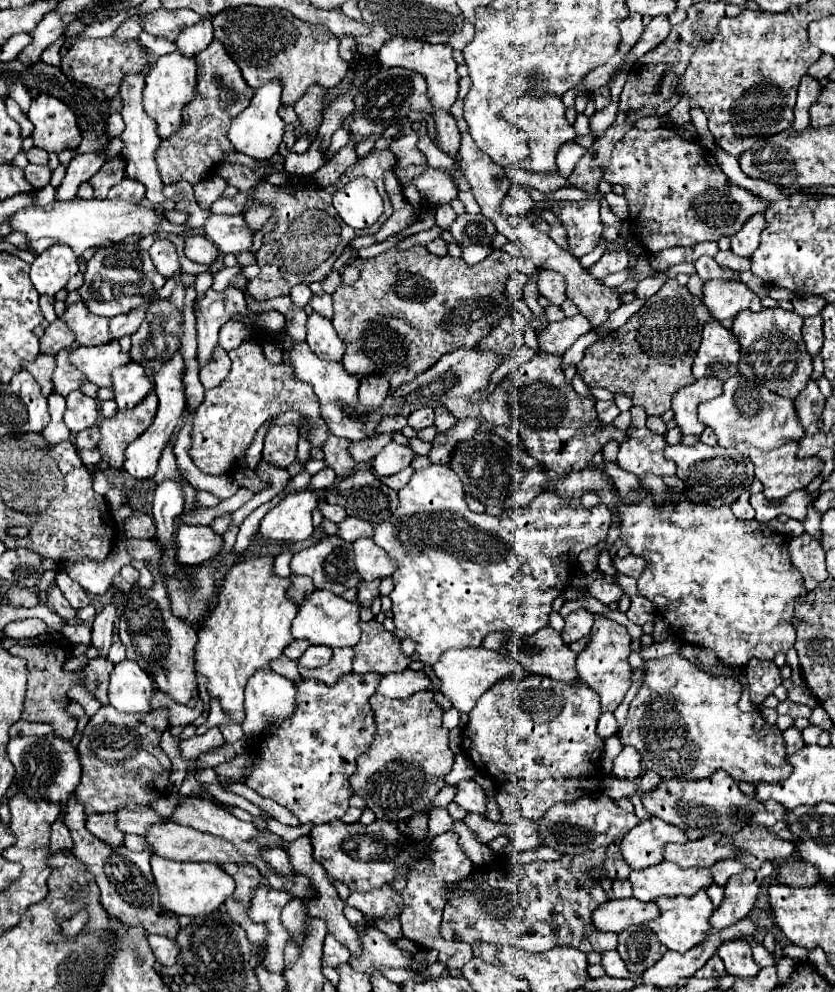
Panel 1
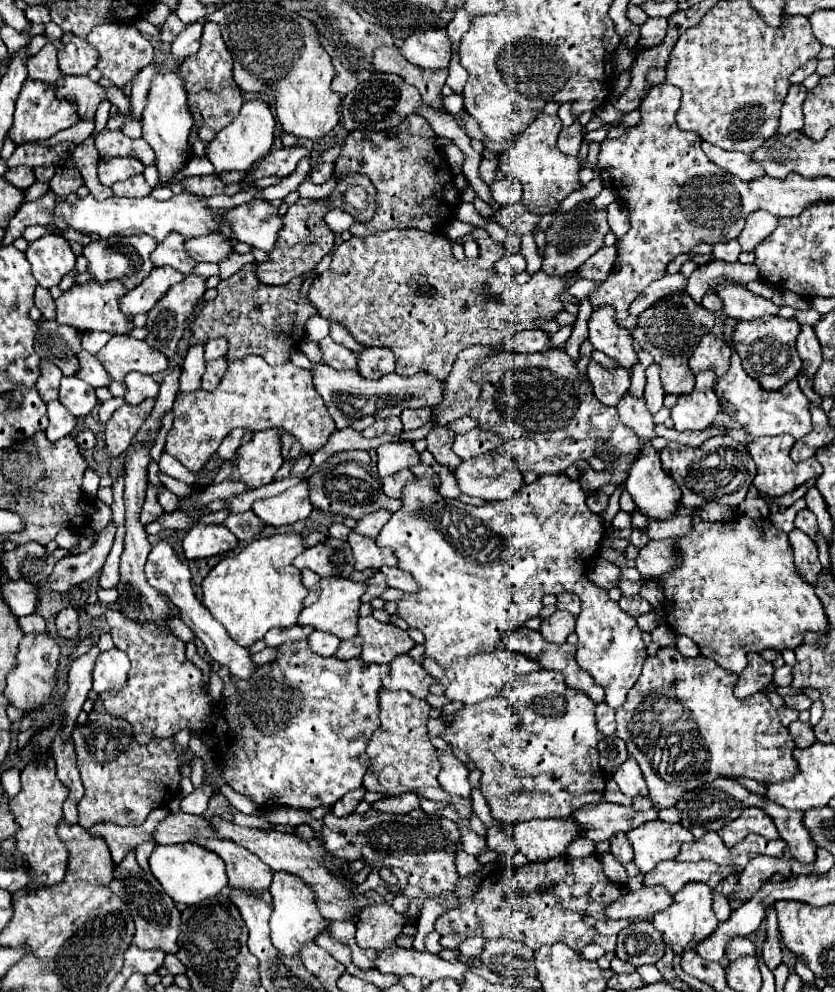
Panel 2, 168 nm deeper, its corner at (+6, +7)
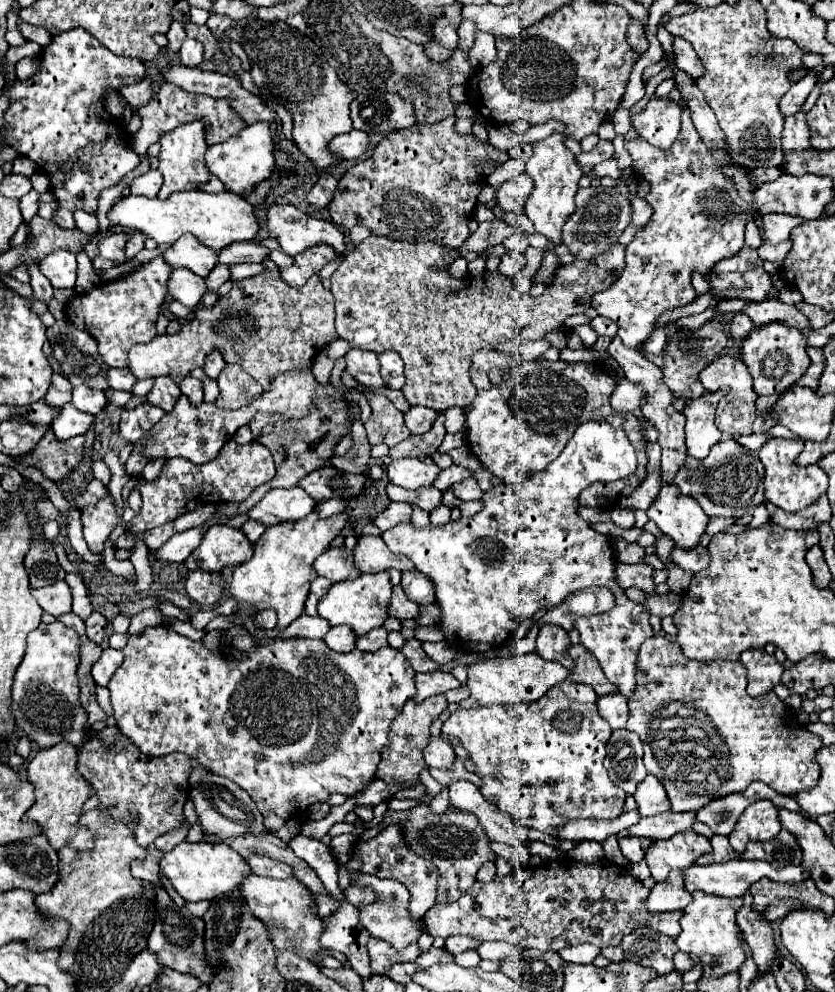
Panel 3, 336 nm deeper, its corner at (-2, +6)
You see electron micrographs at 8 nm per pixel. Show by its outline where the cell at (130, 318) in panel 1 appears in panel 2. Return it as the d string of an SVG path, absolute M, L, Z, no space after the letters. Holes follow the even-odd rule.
M163 266L163 268L153 268L153 272L143 280L143 284L139 284L135 290L127 292L119 306L121 312L127 316L137 316L137 314L147 314L151 310L151 306L155 306L155 302L177 282L181 282L185 276L179 274L177 270Z

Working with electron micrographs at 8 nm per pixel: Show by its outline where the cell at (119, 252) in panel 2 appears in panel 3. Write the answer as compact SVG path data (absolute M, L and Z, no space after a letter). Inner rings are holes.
M113 233L105 235L97 243L101 257L111 259L111 261L125 261L125 233Z

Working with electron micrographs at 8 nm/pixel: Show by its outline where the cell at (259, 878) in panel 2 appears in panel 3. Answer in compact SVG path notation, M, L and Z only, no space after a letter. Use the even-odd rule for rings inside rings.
M251 873L249 877L243 879L241 893L243 893L249 909L253 911L253 915L257 919L261 919L265 923L265 927L269 929L275 949L283 951L283 949L291 947L291 951L299 951L299 955L303 955L303 959L311 959L311 961L315 961L317 957L323 959L327 955L343 961L343 953L321 947L319 937L325 931L325 921L319 917L317 903L315 903L315 899L311 899L311 893L307 891L307 887L301 881L297 881L295 877L277 881L277 879L265 879L265 877ZM271 923L275 923L275 931L271 931Z

